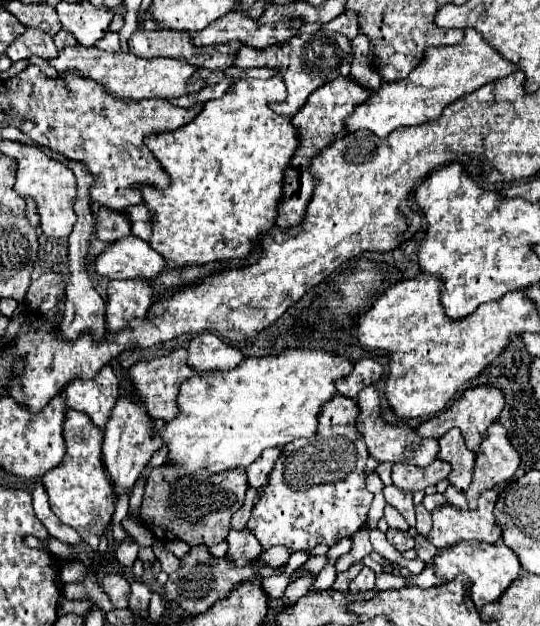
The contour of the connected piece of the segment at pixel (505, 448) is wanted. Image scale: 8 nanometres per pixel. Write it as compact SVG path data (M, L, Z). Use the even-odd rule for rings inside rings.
M500 421L492 423L480 443L480 451L476 453L476 467L472 483L466 491L470 509L478 507L478 497L484 489L510 481L520 467L520 453L510 445L506 429Z

